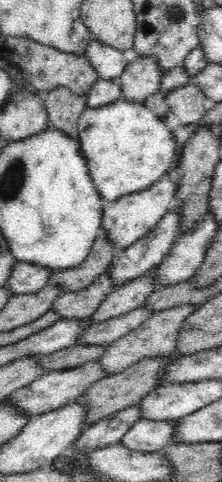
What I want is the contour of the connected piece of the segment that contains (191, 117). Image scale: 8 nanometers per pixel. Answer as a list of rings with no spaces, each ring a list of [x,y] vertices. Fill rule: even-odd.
[[[195,84],[169,91],[165,94],[169,111],[180,120],[181,125],[195,124],[205,114],[205,93]]]

